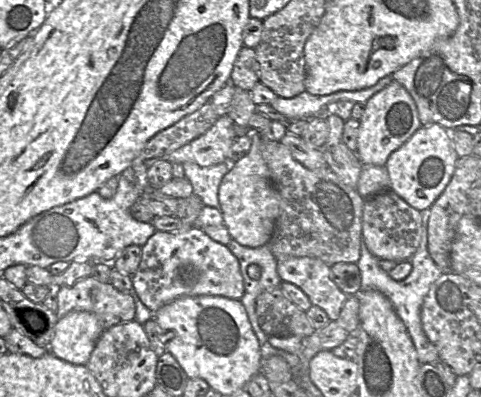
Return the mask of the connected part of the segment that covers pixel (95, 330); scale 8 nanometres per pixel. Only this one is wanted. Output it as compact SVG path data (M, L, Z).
M70 311L55 325L49 352L71 364L87 365L103 331L97 315L87 311Z

